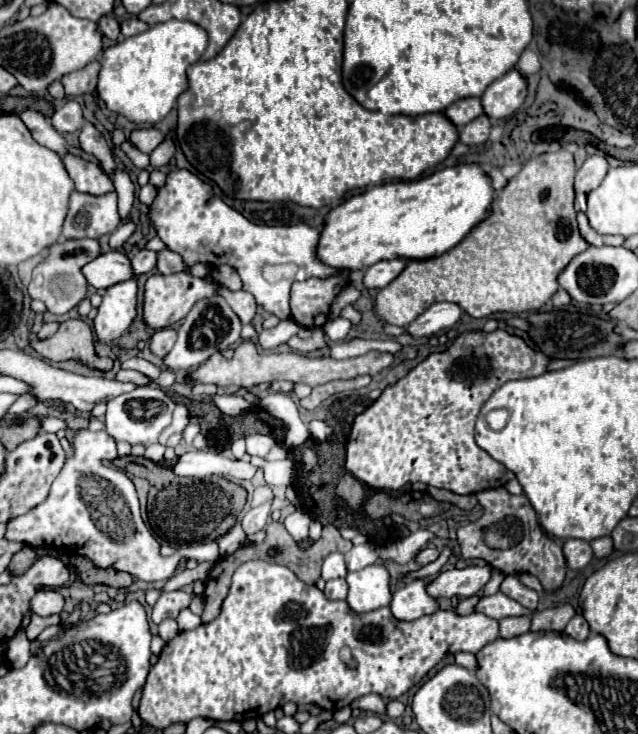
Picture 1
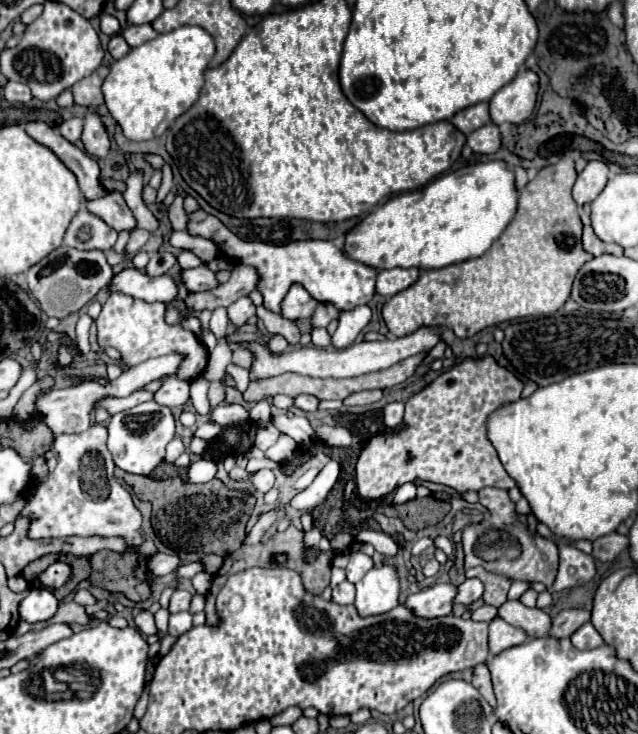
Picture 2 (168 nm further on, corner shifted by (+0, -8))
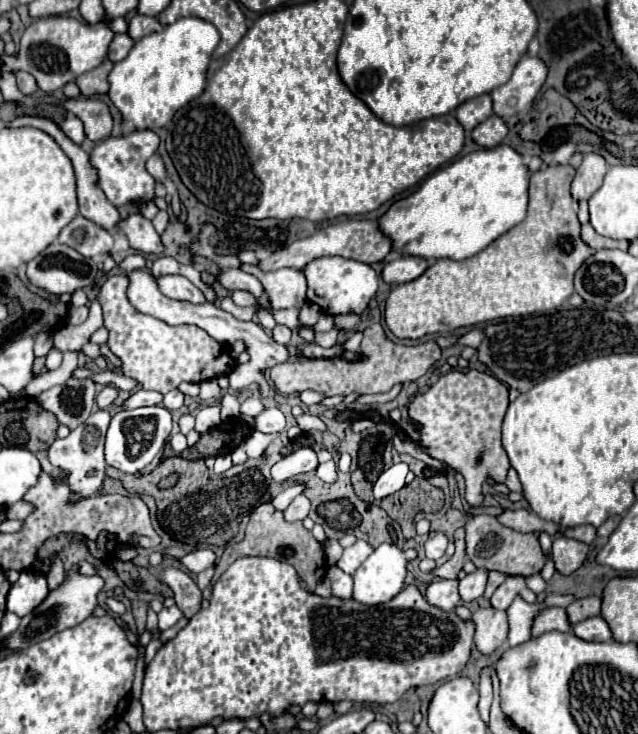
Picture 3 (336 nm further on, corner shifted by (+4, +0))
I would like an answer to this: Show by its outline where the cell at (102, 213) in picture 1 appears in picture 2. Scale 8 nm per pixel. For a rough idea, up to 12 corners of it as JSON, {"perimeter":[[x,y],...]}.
{"perimeter":[[78,211],[64,243],[110,251],[118,233],[100,217]]}

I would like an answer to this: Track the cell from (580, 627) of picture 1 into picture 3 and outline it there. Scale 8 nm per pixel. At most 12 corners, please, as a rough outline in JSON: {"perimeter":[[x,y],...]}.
{"perimeter":[[588,617],[572,627],[584,641],[610,641],[602,617]]}

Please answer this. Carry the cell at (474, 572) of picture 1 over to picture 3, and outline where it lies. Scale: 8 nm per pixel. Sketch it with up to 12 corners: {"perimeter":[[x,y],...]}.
{"perimeter":[[478,569],[460,579],[462,601],[484,593],[488,571]]}

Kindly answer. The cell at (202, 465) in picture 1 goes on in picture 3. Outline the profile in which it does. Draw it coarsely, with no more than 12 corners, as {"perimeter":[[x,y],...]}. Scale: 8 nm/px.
{"perimeter":[[302,447],[272,465],[270,477],[280,483],[318,467],[314,449]]}

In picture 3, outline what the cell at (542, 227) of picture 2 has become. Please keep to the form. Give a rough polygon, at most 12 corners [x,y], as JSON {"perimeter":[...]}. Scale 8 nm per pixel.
{"perimeter":[[574,167],[530,175],[528,213],[386,299],[400,339],[548,313],[594,253]]}

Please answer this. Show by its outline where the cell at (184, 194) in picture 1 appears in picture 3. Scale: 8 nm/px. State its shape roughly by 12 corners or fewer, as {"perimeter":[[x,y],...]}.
{"perimeter":[[318,257],[302,273],[308,301],[362,313],[378,289],[368,263]]}

